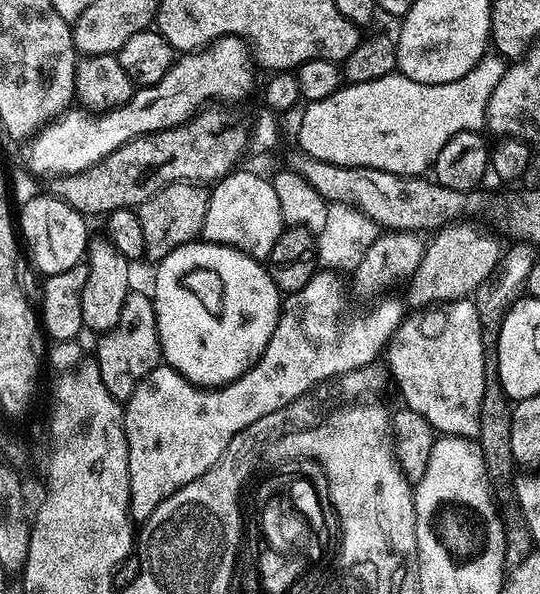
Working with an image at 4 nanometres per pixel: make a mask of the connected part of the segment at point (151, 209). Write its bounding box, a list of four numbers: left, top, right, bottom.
[138,182,209,264]

